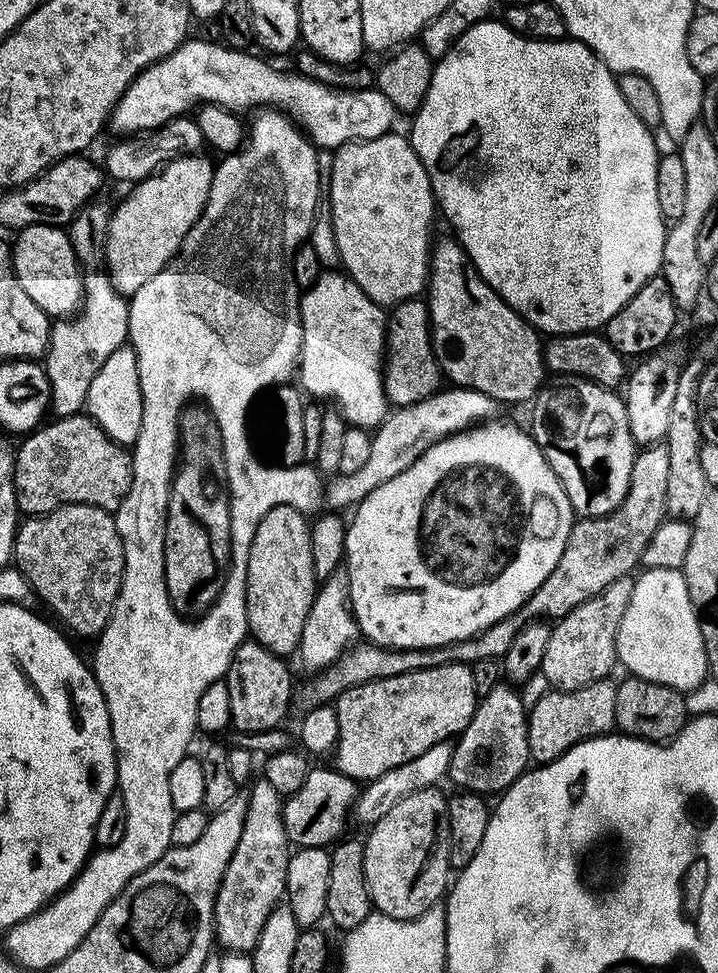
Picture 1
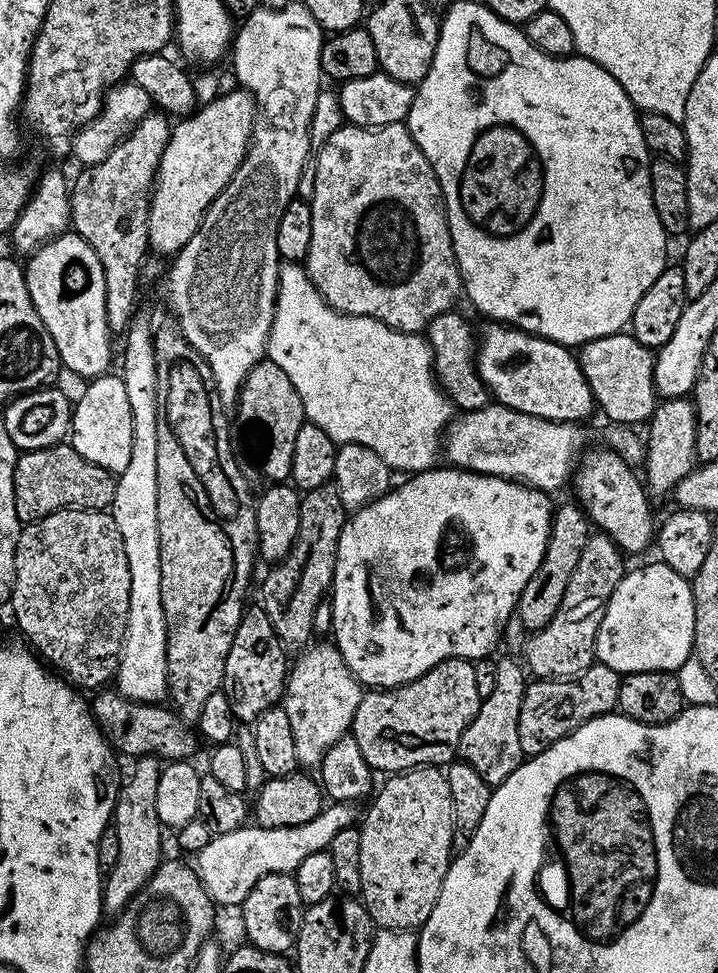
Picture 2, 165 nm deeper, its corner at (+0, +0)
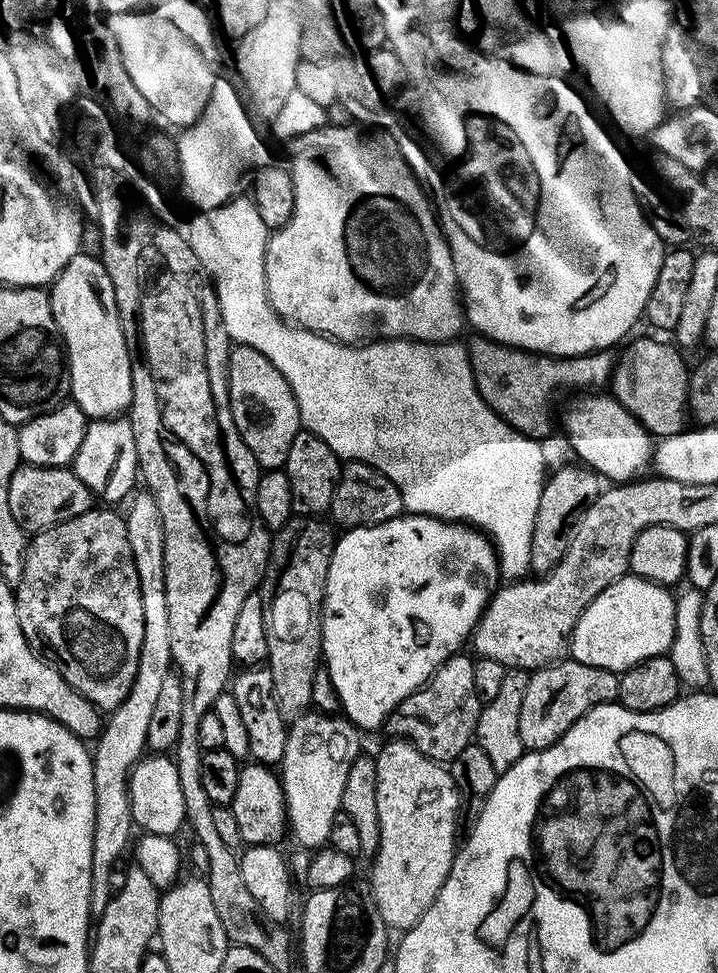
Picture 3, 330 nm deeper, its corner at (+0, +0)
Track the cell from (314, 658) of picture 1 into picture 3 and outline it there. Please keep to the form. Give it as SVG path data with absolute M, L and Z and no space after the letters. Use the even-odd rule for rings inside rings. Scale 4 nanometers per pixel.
M309 710L297 716L295 720L288 724L288 737L286 738L286 754L282 754L278 765L278 775L280 778L280 785L284 788L284 801L288 806L288 826L291 835L296 835L296 840L302 847L307 850L319 850L328 844L328 835L332 829L332 824L336 821L336 816L342 811L340 803L342 802L342 789L346 786L346 774L350 774L350 766L358 757L362 755L362 748L360 748L360 736L362 736L361 729L357 728L351 720L345 718L343 715L327 716L324 712L315 712Z

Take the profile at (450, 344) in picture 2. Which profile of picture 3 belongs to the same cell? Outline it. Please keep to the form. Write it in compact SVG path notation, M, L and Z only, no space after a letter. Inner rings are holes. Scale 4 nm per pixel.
M477 335L476 340L467 341L468 358L470 370L474 376L474 382L478 388L478 394L501 418L514 430L518 430L523 436L532 440L543 441L544 436L552 432L552 403L560 391L572 391L572 394L580 394L585 390L600 390L612 379L612 367L616 365L616 356L611 351L601 350L598 352L587 352L584 356L570 356L557 358L555 356L541 356L531 352L523 352L521 348L508 348L489 340L486 336Z

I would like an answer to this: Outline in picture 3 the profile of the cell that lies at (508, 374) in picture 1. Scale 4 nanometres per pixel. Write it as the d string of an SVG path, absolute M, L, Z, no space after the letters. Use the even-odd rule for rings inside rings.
M580 394L564 408L564 432L568 435L568 444L576 451L575 459L587 467L599 472L608 482L632 482L645 475L652 463L654 440L646 429L625 410L611 395Z

